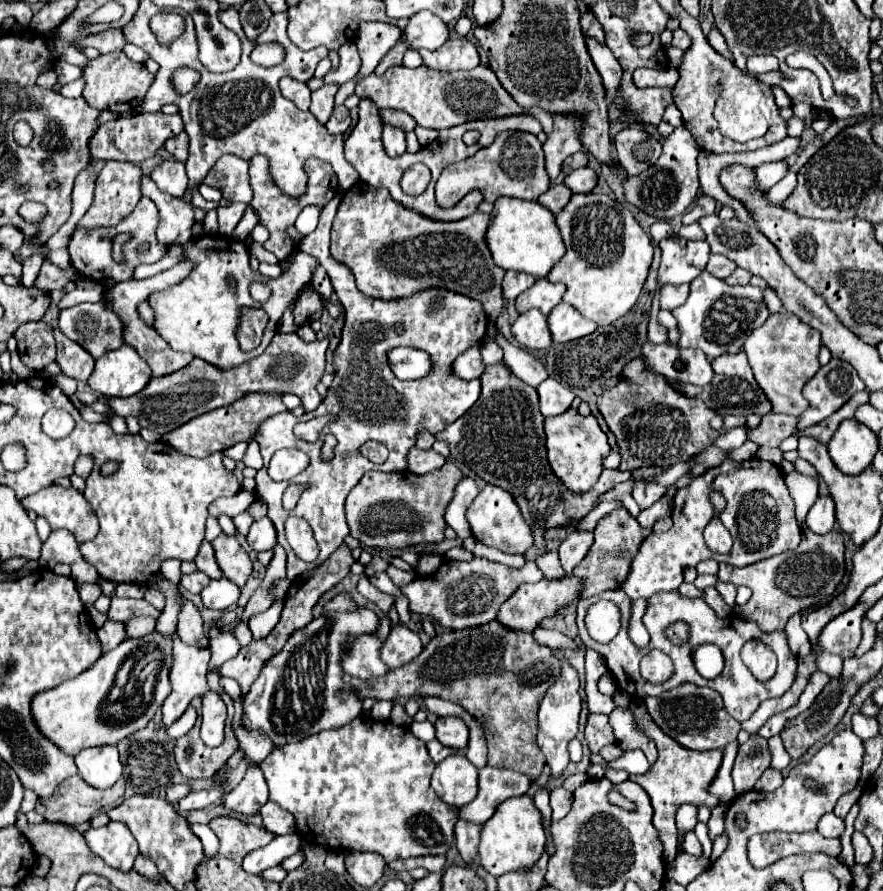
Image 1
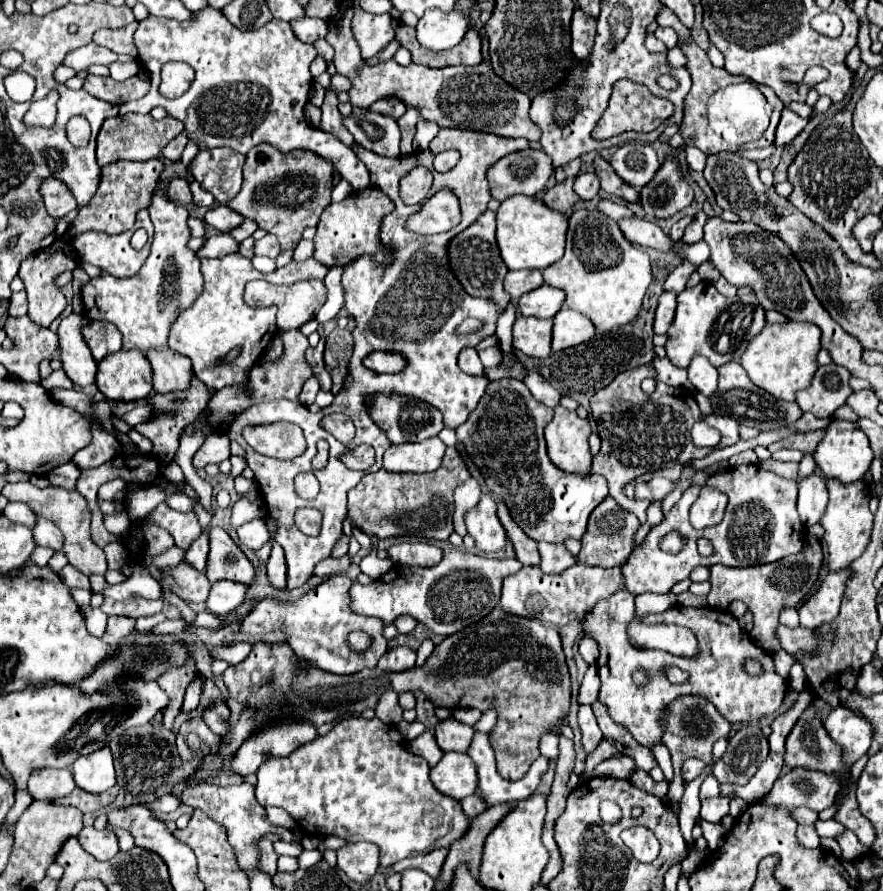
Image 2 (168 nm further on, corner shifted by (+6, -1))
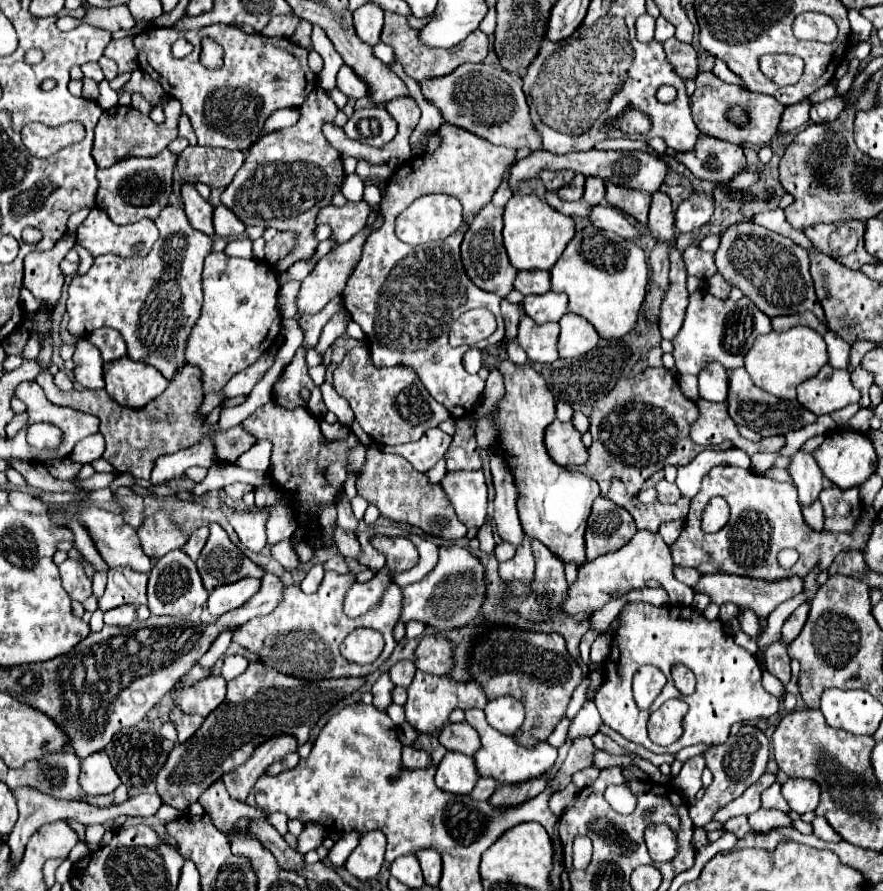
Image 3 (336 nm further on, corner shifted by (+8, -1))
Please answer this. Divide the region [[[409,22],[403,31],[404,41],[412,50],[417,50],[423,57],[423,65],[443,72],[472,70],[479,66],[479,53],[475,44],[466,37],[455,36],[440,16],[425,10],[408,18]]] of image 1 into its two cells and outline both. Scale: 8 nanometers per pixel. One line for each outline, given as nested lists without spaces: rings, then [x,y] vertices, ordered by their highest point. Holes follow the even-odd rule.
[[[431,11],[418,12],[408,20],[403,37],[407,46],[412,50],[426,49],[434,52],[454,36],[445,21]]]
[[[452,36],[448,43],[438,50],[420,49],[423,65],[443,72],[456,70],[472,70],[479,66],[479,53],[475,44],[466,37]]]

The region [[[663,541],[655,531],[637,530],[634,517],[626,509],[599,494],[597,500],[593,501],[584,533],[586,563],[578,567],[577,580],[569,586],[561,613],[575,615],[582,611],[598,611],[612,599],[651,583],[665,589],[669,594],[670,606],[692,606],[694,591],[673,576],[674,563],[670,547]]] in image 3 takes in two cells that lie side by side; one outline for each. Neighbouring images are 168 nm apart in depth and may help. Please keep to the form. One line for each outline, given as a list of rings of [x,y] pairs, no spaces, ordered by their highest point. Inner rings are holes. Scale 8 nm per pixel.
[[[599,494],[593,501],[584,533],[586,562],[621,549],[637,531],[634,517],[626,509]]]
[[[638,530],[629,543],[621,549],[611,553],[604,553],[578,567],[578,576],[575,583],[569,586],[568,596],[561,608],[561,613],[575,615],[582,611],[594,612],[602,609],[612,599],[618,599],[632,589],[656,583],[661,585],[669,594],[670,606],[692,606],[694,591],[692,587],[677,581],[673,576],[674,563],[670,547],[666,545],[661,535],[655,531]]]

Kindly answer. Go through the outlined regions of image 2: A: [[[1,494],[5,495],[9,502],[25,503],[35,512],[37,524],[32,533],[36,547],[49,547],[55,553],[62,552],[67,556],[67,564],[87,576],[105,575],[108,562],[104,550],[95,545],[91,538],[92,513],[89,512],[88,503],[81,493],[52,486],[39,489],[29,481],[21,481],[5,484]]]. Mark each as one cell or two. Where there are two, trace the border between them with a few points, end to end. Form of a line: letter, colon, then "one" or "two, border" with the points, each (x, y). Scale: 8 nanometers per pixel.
A: two, border (37, 516), (43, 516), (50, 520), (62, 533), (62, 552)

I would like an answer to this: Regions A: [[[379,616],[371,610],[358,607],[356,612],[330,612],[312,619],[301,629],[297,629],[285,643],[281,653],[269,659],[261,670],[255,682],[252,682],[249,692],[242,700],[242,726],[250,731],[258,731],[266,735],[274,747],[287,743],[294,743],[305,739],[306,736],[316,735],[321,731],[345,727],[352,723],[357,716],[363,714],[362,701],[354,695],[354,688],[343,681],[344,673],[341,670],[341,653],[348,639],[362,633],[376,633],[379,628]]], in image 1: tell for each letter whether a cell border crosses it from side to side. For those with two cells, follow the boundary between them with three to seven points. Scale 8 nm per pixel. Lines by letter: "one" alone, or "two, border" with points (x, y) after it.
A: one

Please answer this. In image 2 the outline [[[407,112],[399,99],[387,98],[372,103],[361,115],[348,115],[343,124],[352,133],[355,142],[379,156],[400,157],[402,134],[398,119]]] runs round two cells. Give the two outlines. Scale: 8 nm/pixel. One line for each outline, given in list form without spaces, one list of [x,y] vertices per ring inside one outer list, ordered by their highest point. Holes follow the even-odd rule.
[[[387,98],[372,103],[368,111],[372,113],[379,113],[385,115],[386,117],[392,117],[395,121],[398,121],[400,117],[403,117],[403,114],[407,112],[407,107],[399,101],[399,99]]]
[[[365,110],[361,115],[348,115],[343,124],[352,133],[355,142],[379,156],[400,157],[402,134],[397,121],[379,113]]]

